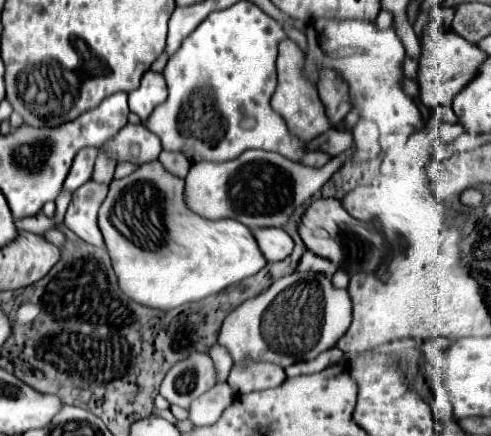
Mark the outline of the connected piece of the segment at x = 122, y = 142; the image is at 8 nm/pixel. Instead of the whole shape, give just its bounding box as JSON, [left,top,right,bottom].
[103,123,161,163]

